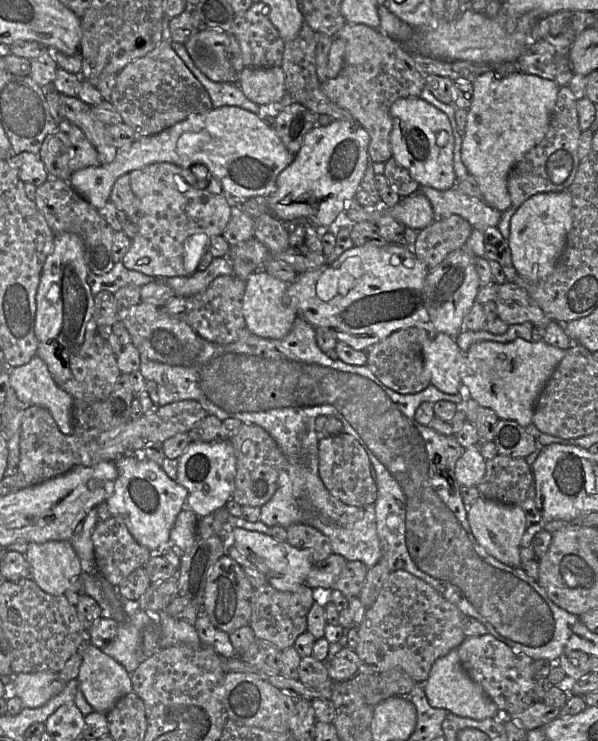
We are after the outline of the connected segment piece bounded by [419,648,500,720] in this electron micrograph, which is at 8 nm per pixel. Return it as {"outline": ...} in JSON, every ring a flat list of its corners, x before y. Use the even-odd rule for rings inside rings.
{"outline":[[457,648,437,659,429,673,428,679,422,684,429,704,432,707,446,709,458,716,475,720,496,718,500,716,498,706,486,695,462,667]]}

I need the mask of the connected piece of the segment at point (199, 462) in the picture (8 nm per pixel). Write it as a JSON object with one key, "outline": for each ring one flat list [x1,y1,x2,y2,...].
{"outline":[[231,440,219,443,193,441,177,459,177,480,187,492,187,504,200,517,205,517,225,507,232,500,235,489,236,458]]}

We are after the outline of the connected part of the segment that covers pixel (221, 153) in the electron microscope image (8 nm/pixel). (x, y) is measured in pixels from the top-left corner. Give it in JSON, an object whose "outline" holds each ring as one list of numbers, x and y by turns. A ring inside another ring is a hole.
{"outline":[[224,106,191,115,156,135,137,137,118,149,112,163,76,170,68,183,99,210,110,201,113,185,119,177,150,164,166,162,189,170,199,179,207,178,209,173,220,181,226,195,235,200,248,200,274,194,279,175,294,157,273,125,241,107]]}

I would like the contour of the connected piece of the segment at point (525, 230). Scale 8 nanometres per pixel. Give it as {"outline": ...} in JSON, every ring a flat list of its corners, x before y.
{"outline":[[569,190,538,193,526,200,510,220,507,239,514,268,530,280,541,280,555,268,572,226,572,197]]}

